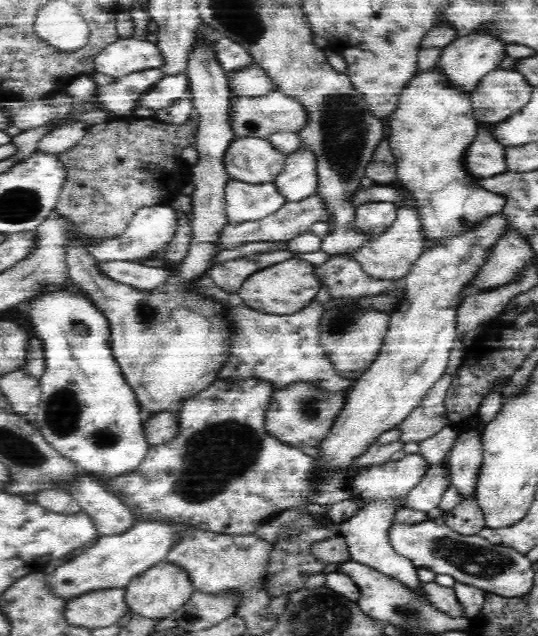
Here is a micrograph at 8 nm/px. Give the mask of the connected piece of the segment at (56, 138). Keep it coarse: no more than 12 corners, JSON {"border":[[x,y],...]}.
{"border":[[80,121],[54,130],[38,151],[59,157],[88,132]]}

